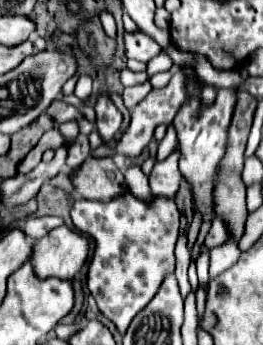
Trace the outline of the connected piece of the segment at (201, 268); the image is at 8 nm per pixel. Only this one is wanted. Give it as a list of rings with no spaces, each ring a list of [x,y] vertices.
[[[202,245],[202,255],[200,255],[196,267],[198,267],[198,281],[208,283],[208,279],[210,279],[208,277],[208,249],[204,245]]]

